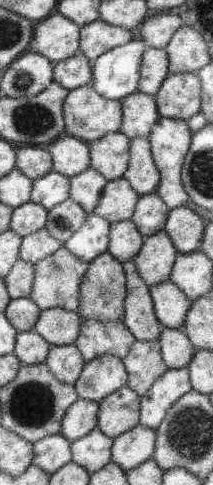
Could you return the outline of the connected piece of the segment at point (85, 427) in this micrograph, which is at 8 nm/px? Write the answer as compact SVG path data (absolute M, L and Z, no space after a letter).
M77 398L62 418L62 430L59 432L68 440L82 439L98 425L98 402Z

